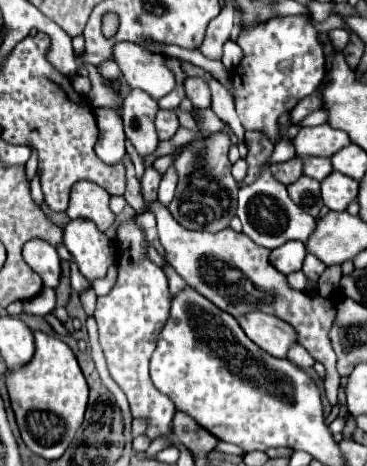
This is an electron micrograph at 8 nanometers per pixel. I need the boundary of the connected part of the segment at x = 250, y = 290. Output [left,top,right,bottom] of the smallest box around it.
[151,201,339,407]

